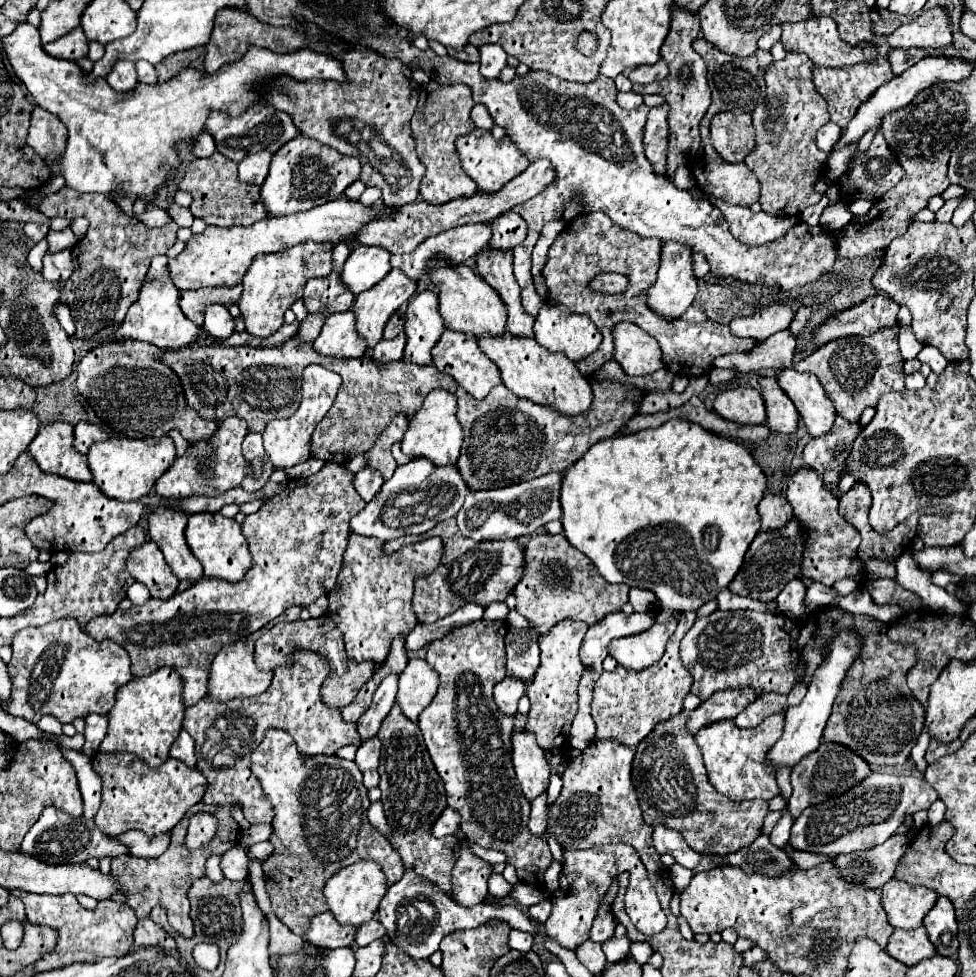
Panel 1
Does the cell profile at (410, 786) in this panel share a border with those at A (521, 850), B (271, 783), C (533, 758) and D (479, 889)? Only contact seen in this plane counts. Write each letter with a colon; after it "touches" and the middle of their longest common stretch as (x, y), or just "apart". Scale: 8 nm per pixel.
A: touches (433, 763)
B: touches (398, 853)
C: apart
D: touches (452, 870)

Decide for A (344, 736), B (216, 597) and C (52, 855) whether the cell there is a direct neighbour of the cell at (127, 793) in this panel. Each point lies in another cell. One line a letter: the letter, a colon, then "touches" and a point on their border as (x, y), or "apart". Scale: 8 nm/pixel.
A: touches (206, 781)
B: apart
C: touches (100, 829)

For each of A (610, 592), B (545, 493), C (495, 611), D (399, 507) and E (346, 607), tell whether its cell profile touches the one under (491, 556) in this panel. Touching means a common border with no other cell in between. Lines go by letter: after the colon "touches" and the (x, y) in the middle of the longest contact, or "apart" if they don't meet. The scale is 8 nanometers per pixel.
A: touches (522, 569)
B: touches (479, 541)
C: touches (494, 602)
D: touches (441, 522)
E: touches (426, 575)

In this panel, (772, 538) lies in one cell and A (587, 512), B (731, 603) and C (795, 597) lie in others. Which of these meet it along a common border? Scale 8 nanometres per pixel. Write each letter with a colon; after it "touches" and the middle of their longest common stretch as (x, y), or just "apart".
A: touches (743, 559)
B: touches (749, 597)
C: touches (784, 586)

